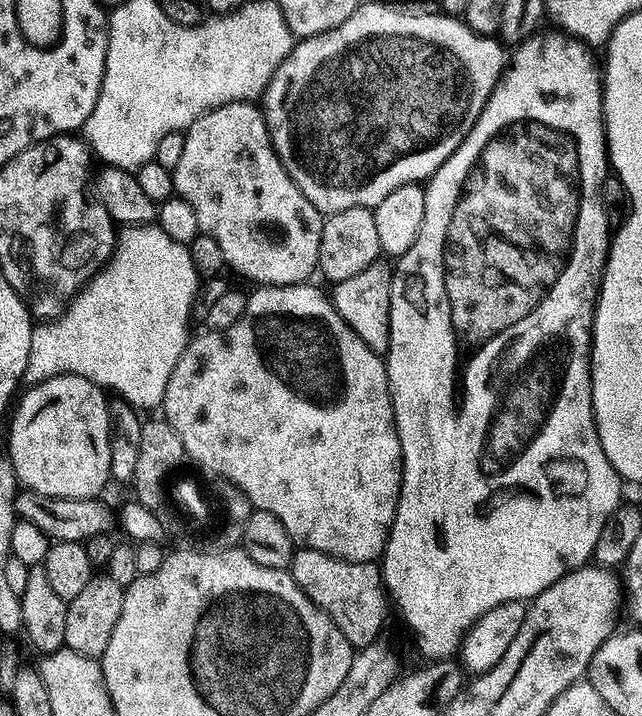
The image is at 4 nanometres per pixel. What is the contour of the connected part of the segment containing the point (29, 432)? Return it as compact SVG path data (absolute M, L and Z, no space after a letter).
M55 376L49 380L43 380L41 384L33 384L27 389L28 393L24 397L19 397L14 411L11 413L12 425L8 428L8 453L7 459L16 472L16 479L27 491L37 496L57 496L58 498L78 498L79 500L90 500L101 495L107 484L110 484L112 471L110 470L110 454L112 453L112 438L110 435L110 425L108 423L108 400L105 389L99 388L94 382L90 382L81 376Z

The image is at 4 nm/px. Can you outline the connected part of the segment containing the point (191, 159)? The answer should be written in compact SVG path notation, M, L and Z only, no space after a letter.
M246 100L230 102L195 120L184 132L182 159L173 171L172 181L176 187L175 195L194 210L201 233L218 242L225 265L238 275L253 280L253 285L302 284L311 277L308 276L311 272L317 271L325 217L310 203L306 194L298 190L282 166L278 154L272 149L264 113L255 103Z

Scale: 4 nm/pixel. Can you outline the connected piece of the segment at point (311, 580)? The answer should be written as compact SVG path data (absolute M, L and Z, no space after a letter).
M300 546L293 551L290 571L294 582L336 623L353 649L365 648L381 639L380 631L384 628L388 604L390 608L390 597L381 569L375 563L339 560L313 548Z

